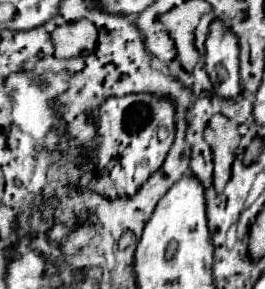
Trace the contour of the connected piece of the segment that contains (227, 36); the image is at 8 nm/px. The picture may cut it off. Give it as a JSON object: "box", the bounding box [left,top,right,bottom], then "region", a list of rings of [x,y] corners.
{"box":[204,17,240,97],"region":[[[216,17],[210,23],[206,37],[204,67],[214,83],[218,97],[238,97],[240,87],[240,47],[236,33],[228,27],[226,19]]]}

